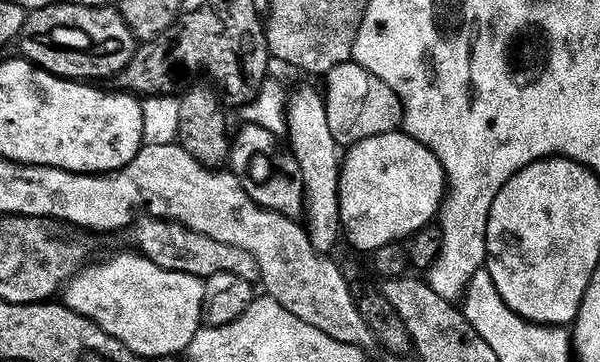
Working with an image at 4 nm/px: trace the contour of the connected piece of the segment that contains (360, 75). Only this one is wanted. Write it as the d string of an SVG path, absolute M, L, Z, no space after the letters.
M346 63L335 67L327 74L327 81L329 81L327 102L330 125L342 146L352 147L359 141L366 141L384 133L396 133L402 128L405 119L405 102L401 94L388 81L378 77L376 73L370 72L364 65Z

